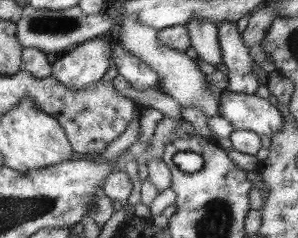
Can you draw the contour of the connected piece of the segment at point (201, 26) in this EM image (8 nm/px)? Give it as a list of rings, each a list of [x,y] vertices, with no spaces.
[[[189,17],[184,24],[190,46],[203,62],[216,68],[220,64],[221,51],[217,40],[217,27],[203,17]]]

